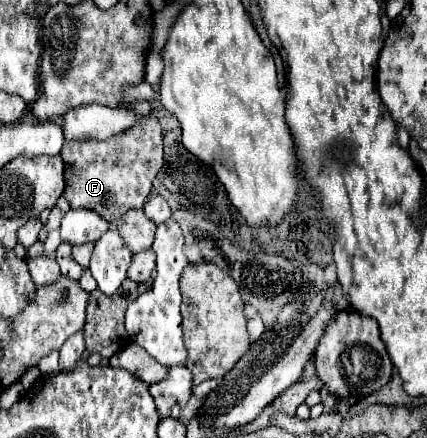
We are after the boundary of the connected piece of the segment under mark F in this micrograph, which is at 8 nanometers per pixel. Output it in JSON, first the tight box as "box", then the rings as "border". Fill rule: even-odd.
{"box":[61,112,163,222],"border":[[[155,112],[145,116],[135,128],[105,142],[71,140],[63,144],[61,158],[65,162],[65,192],[71,208],[95,210],[107,222],[131,208],[143,208],[151,192],[151,182],[163,166],[161,126]]]}

